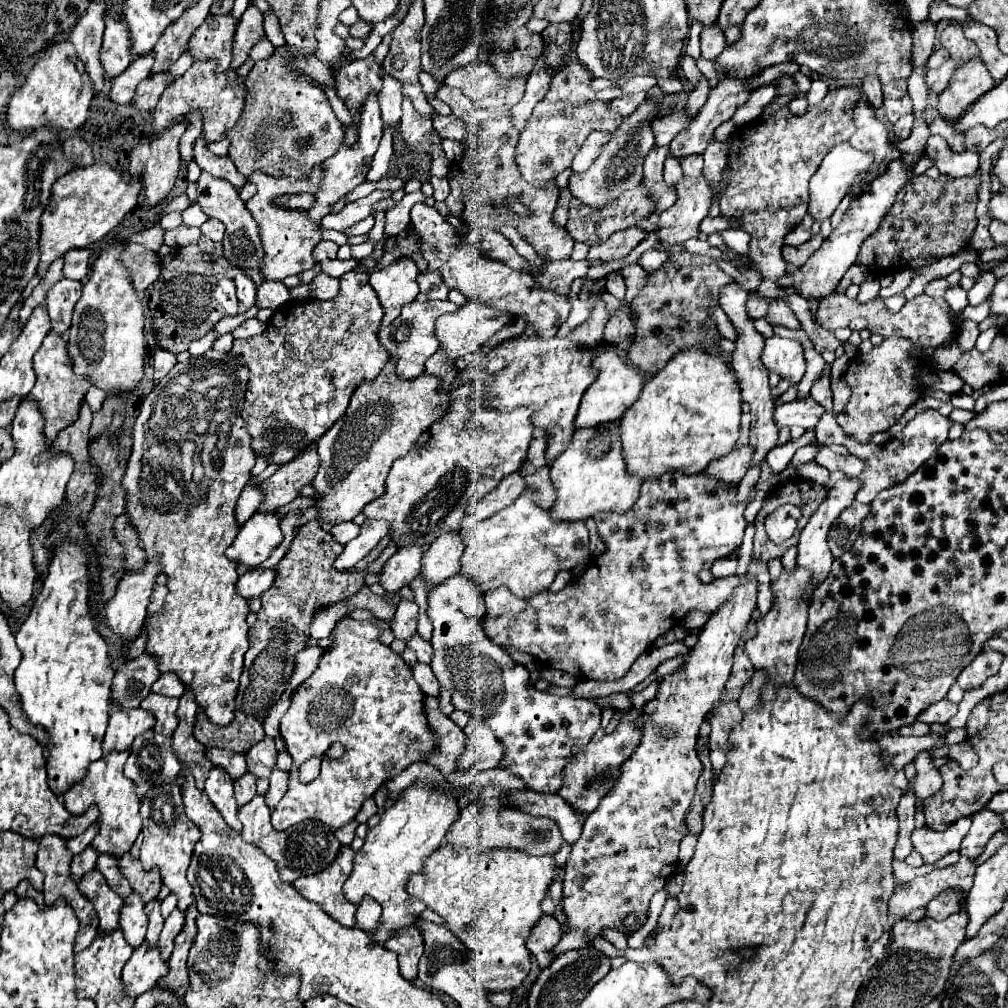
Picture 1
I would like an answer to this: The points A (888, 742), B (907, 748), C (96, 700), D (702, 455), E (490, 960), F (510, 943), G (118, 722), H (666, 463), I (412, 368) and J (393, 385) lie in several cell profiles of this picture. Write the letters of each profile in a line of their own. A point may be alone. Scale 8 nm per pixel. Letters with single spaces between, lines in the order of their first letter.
A B
C
D H
E F
G
I
J

